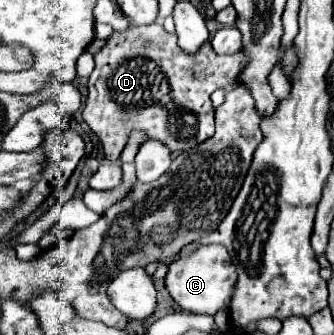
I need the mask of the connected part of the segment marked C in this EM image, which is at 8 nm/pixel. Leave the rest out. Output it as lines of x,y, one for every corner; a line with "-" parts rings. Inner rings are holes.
202,246
192,256
170,264
166,274
166,290
184,312
214,316
220,310
228,310
236,280
236,266
232,264
228,250
224,246

